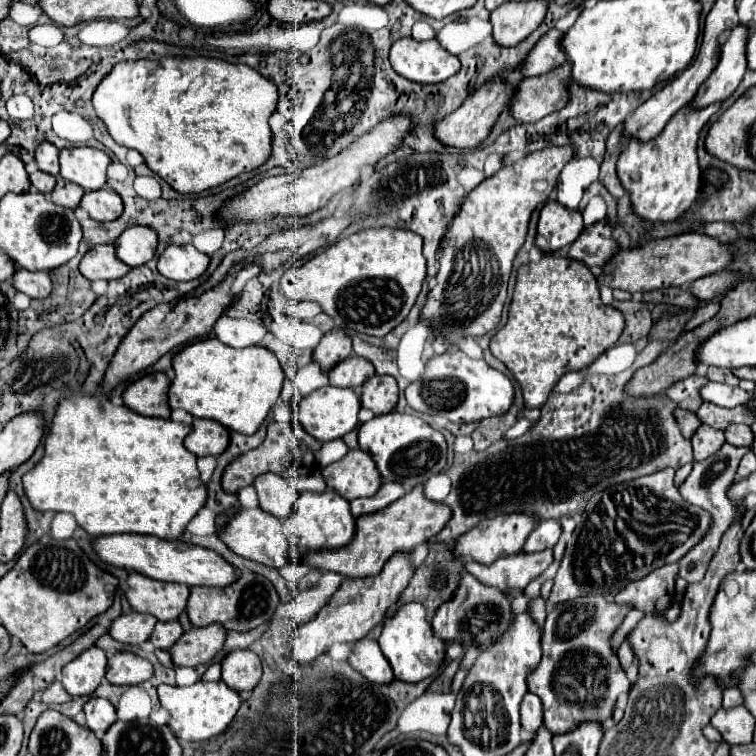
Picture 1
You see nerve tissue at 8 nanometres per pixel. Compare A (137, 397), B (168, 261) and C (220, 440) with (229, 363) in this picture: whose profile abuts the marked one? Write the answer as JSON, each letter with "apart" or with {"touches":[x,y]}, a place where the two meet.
{"A":{"touches":[167,396]},"B":"apart","C":{"touches":[213,420]}}

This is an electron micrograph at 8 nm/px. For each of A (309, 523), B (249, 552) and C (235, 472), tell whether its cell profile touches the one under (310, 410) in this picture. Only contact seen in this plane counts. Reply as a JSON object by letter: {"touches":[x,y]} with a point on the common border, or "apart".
{"A":"apart","B":"apart","C":{"touches":[314,438]}}

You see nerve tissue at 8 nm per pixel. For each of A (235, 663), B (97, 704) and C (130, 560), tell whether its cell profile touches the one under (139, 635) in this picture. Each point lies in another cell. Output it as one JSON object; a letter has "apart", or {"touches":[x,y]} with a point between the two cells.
{"A":"apart","B":"apart","C":"apart"}

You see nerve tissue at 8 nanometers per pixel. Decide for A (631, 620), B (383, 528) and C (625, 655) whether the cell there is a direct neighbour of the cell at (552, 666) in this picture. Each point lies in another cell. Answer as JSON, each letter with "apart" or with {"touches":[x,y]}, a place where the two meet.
{"A":{"touches":[618,629]},"B":"apart","C":{"touches":[619,660]}}

